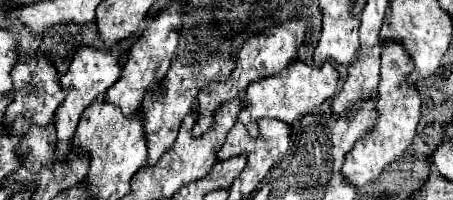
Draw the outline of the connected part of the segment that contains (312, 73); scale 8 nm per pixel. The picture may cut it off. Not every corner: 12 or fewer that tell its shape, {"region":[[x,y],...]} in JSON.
{"region":[[292,61],[248,85],[238,119],[264,115],[292,125],[336,93],[330,63]]}

